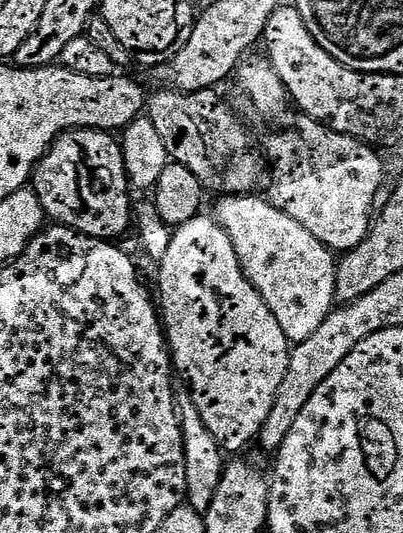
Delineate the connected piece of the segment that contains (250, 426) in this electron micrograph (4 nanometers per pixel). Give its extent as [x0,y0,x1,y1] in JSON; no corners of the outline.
[157,216,292,452]

